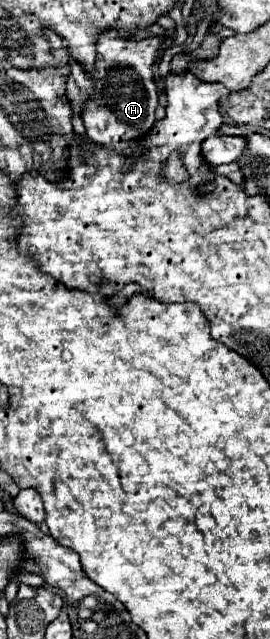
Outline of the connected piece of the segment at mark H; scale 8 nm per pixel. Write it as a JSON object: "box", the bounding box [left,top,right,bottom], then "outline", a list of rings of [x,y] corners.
{"box":[81,33,171,153],"outline":[[[171,33],[165,35],[153,35],[141,41],[135,39],[121,39],[121,37],[107,37],[107,35],[99,35],[97,37],[97,59],[95,59],[95,71],[91,73],[93,79],[93,95],[89,97],[89,101],[85,101],[85,109],[81,111],[81,119],[85,123],[87,129],[87,137],[91,141],[97,141],[101,145],[107,147],[115,147],[119,153],[127,153],[129,151],[129,143],[137,137],[143,137],[155,123],[155,107],[159,105],[159,95],[157,95],[157,83],[153,77],[153,59],[159,51],[159,47],[163,45],[163,41],[171,37]]]}

